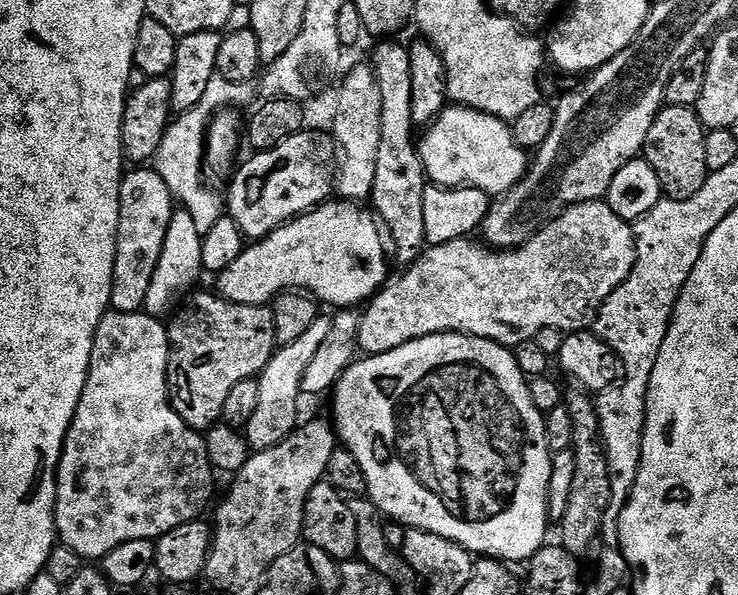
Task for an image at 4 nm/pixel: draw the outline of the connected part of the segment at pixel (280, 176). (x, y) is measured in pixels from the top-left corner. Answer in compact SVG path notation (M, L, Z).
M308 131L296 132L265 152L253 151L252 157L235 169L228 196L226 192L226 212L249 241L263 240L274 229L311 212L333 195L338 145L327 131Z

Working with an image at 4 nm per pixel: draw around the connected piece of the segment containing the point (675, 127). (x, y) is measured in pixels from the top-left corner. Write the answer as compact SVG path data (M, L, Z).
M673 104L661 107L650 126L650 134L646 134L642 156L650 162L650 166L654 166L654 174L658 174L661 193L667 199L694 198L694 194L702 190L709 174L706 166L707 137L708 132L698 118L695 107L687 108Z

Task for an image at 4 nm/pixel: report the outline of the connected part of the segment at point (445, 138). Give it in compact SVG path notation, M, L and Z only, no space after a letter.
M452 104L445 107L444 113L427 125L423 132L424 137L421 135L418 140L418 149L424 173L431 183L439 184L442 188L477 188L495 198L509 192L528 171L529 153L520 148L512 137L509 121L499 120L497 116L466 108L463 104Z

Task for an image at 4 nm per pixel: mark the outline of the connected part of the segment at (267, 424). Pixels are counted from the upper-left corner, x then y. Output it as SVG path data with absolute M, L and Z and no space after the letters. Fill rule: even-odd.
M321 314L316 317L298 338L294 338L288 344L281 344L273 352L270 362L260 372L258 377L258 406L254 406L254 414L250 414L250 422L244 425L242 435L247 440L249 449L261 452L267 448L273 448L278 442L282 442L297 427L296 399L301 399L300 386L302 374L306 366L310 364L310 358L318 354L318 346L326 342L326 338L332 329L331 319Z

